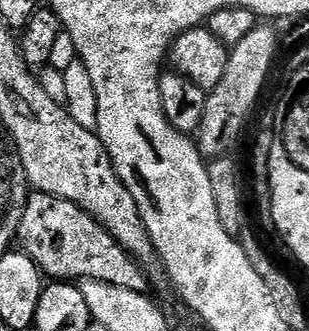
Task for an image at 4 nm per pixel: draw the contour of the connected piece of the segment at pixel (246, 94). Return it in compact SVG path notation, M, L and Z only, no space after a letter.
M257 25L236 47L230 48L225 77L217 81L217 85L209 92L205 105L205 117L197 132L199 154L208 160L217 159L228 154L227 151L239 139L267 78L271 75L271 66L275 63L275 50L279 47L279 39L267 25Z

